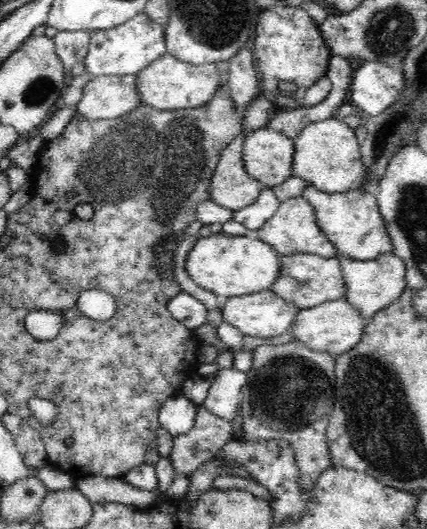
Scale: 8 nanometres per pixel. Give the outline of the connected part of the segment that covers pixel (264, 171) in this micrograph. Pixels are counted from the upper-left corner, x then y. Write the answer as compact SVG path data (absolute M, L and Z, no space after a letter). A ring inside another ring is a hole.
M267 128L244 135L244 171L250 178L273 187L292 177L293 139Z

